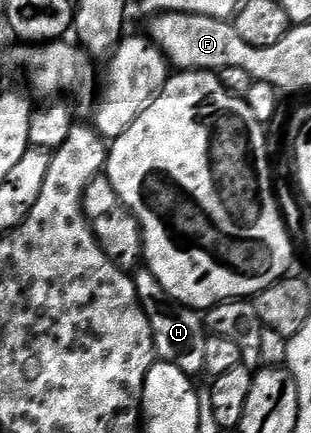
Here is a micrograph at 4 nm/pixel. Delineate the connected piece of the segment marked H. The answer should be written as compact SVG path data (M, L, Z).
M139 269L134 272L135 288L141 309L145 317L149 317L149 325L153 333L153 345L155 354L162 362L169 365L177 365L187 375L199 377L203 375L205 365L205 341L208 337L208 330L205 326L205 319L194 307L187 307L178 303L153 277L153 273L146 269Z

